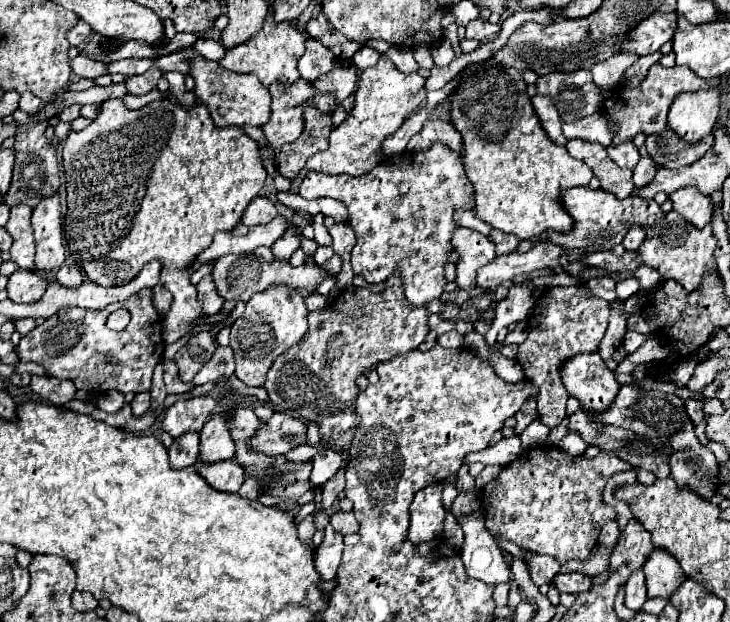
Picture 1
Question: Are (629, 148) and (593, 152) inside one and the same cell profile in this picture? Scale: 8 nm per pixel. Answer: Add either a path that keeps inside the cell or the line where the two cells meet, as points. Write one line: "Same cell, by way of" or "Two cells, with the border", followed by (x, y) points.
Two cells, with the border (607, 147), (607, 154), (609, 155), (609, 158), (611, 158), (611, 160), (614, 160), (617, 166), (632, 171)

